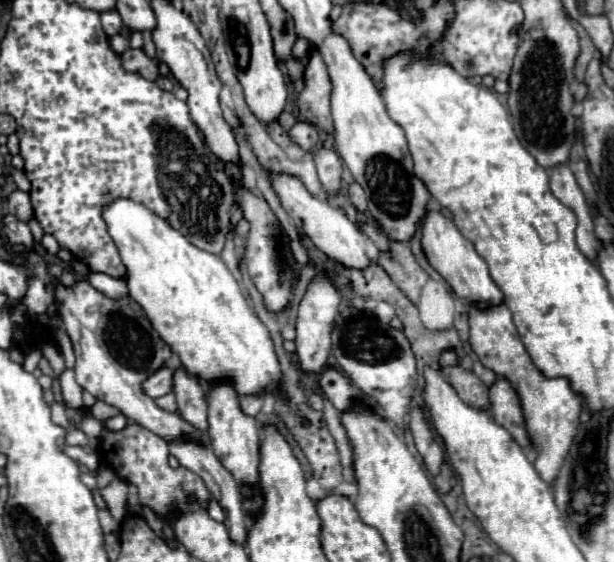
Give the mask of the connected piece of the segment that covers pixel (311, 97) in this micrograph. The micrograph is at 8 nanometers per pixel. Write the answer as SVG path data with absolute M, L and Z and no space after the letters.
M312 49L310 53L310 61L304 71L304 81L306 81L306 87L298 95L300 117L308 123L314 123L324 133L332 135L334 133L334 125L330 117L332 83L326 71L326 63L322 61L322 55L318 53L318 49Z

